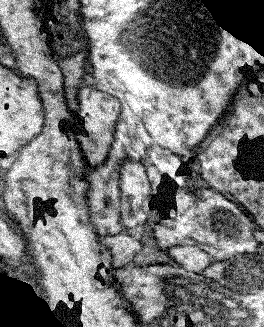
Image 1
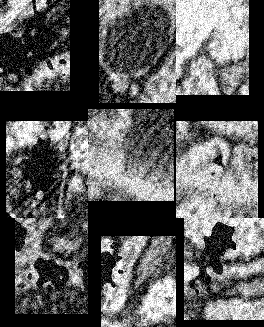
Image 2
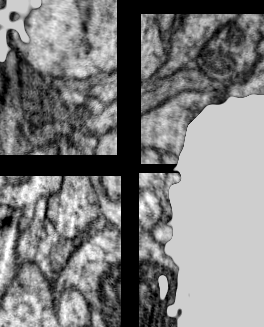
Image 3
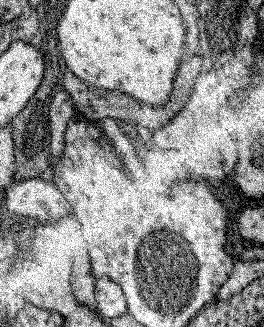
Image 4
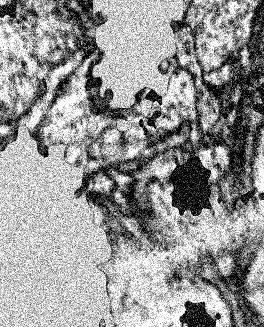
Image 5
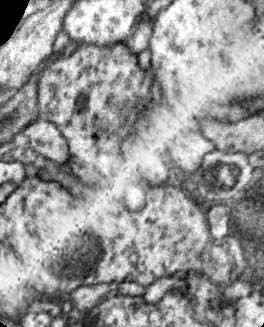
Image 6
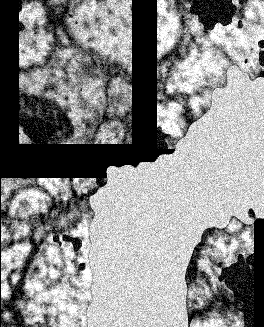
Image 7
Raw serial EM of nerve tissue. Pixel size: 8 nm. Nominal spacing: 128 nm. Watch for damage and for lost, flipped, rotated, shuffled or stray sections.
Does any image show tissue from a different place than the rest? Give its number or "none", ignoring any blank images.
none

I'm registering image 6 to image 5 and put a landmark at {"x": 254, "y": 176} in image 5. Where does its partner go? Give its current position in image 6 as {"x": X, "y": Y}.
{"x": 12, "y": 97}

